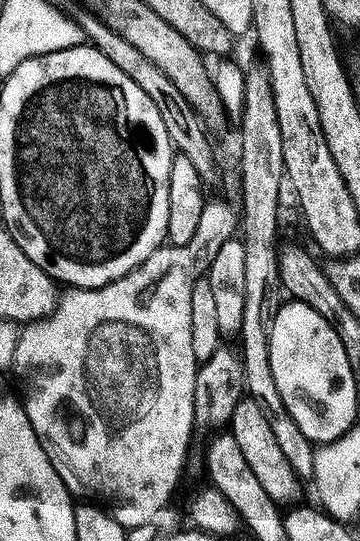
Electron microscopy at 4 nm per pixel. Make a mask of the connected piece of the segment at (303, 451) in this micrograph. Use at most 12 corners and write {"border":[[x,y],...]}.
{"border":[[282,277],[261,307],[244,301],[239,338],[245,387],[300,480],[314,473],[303,435],[271,374],[269,329],[285,299]]}

